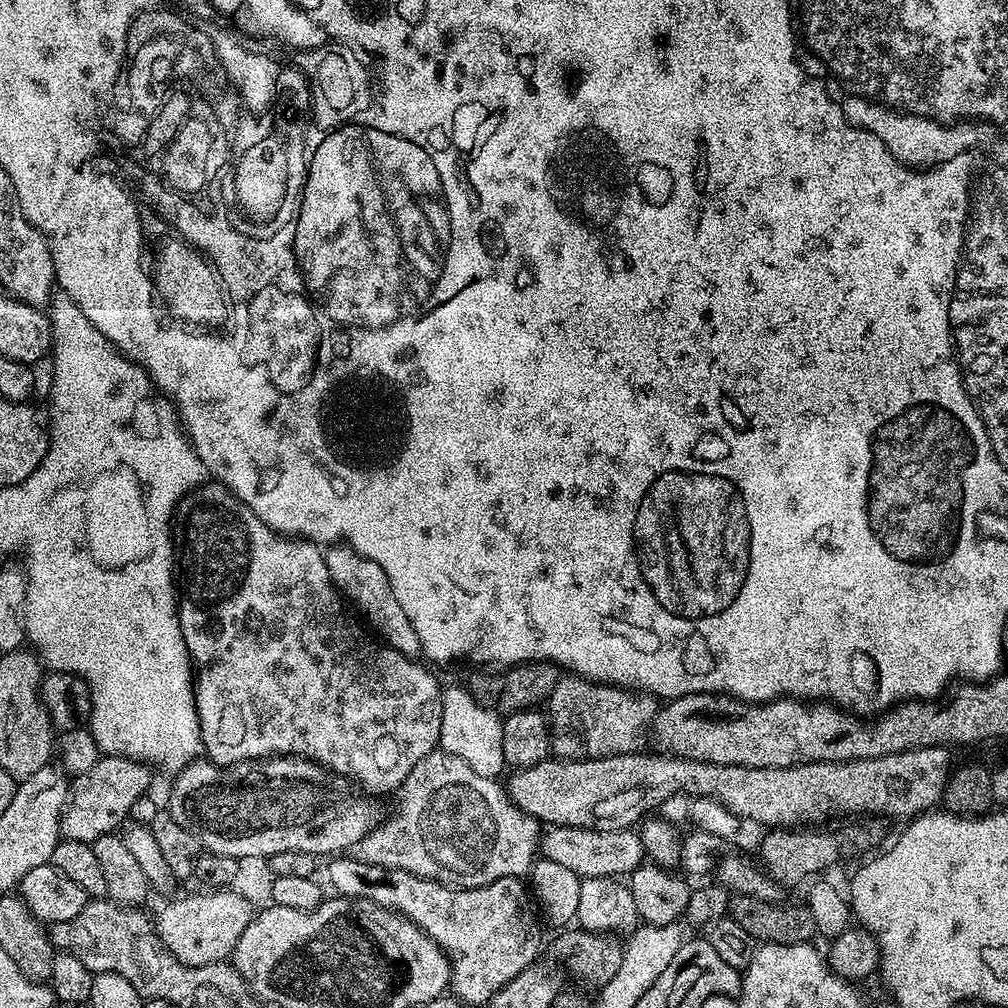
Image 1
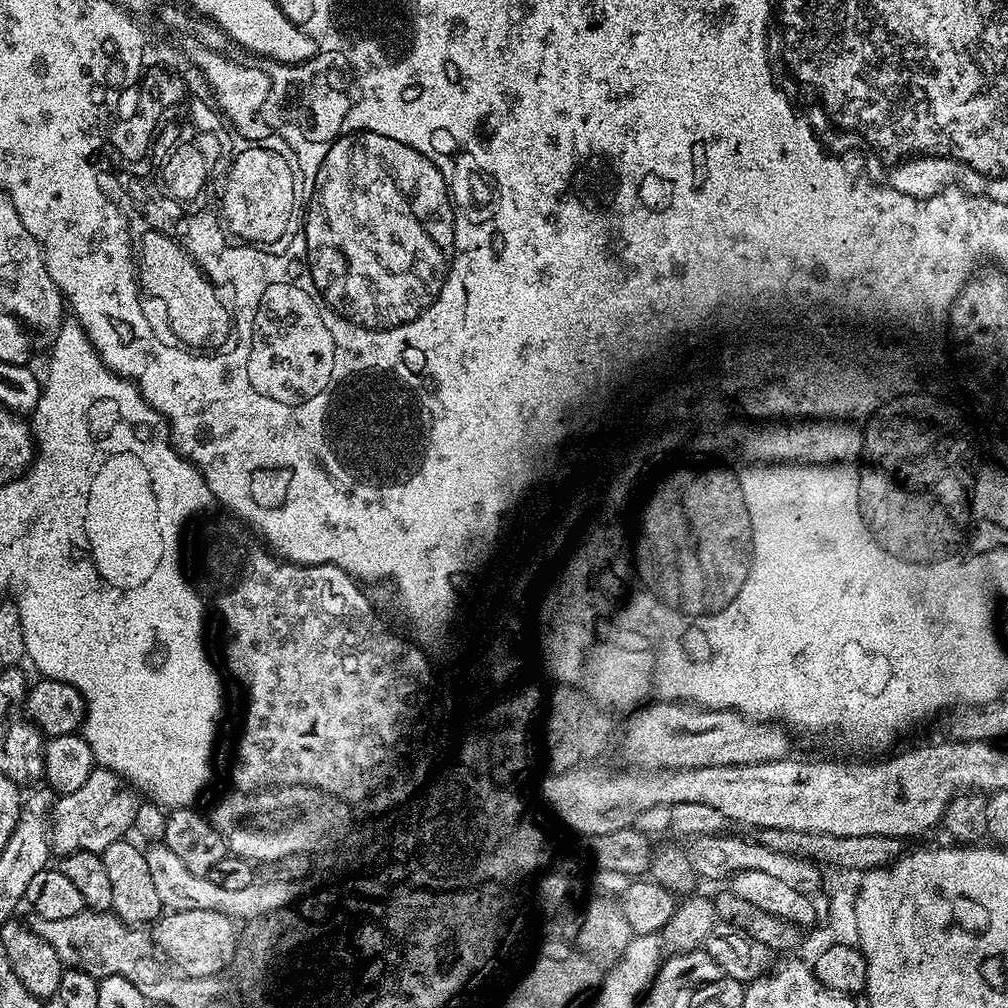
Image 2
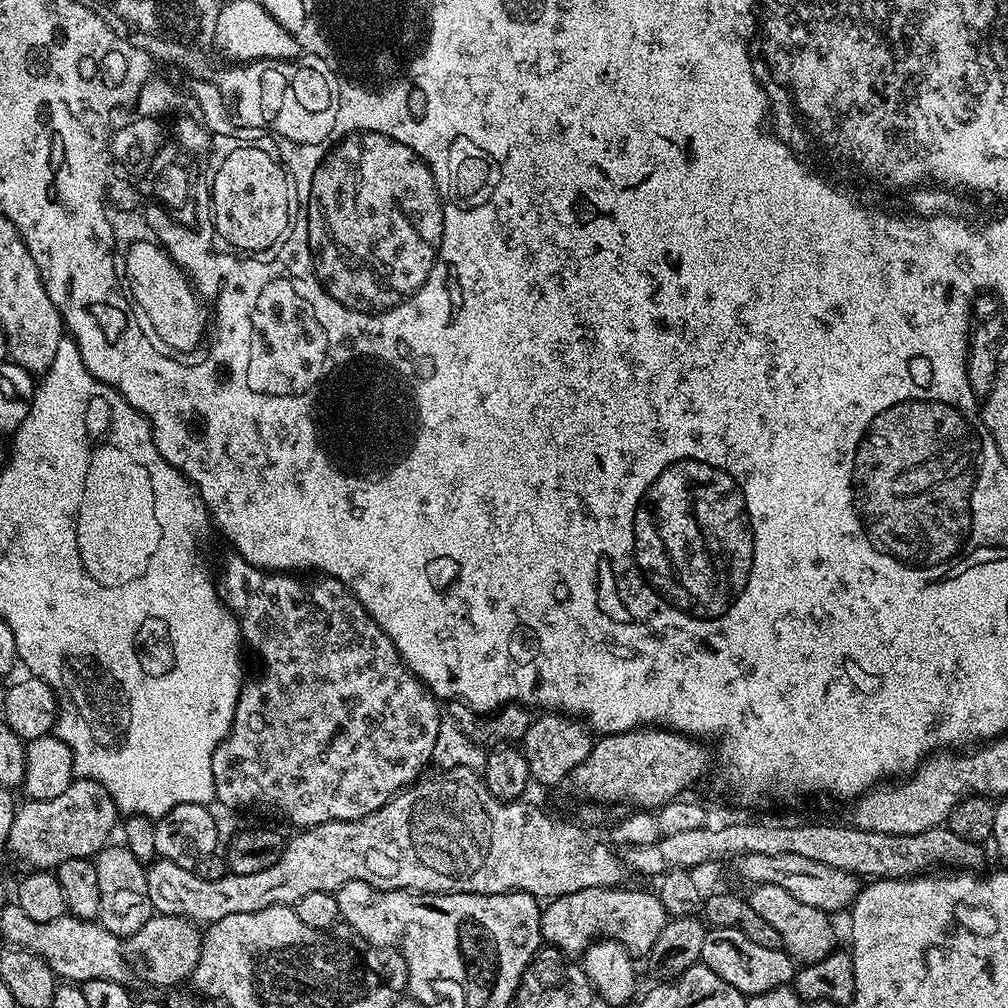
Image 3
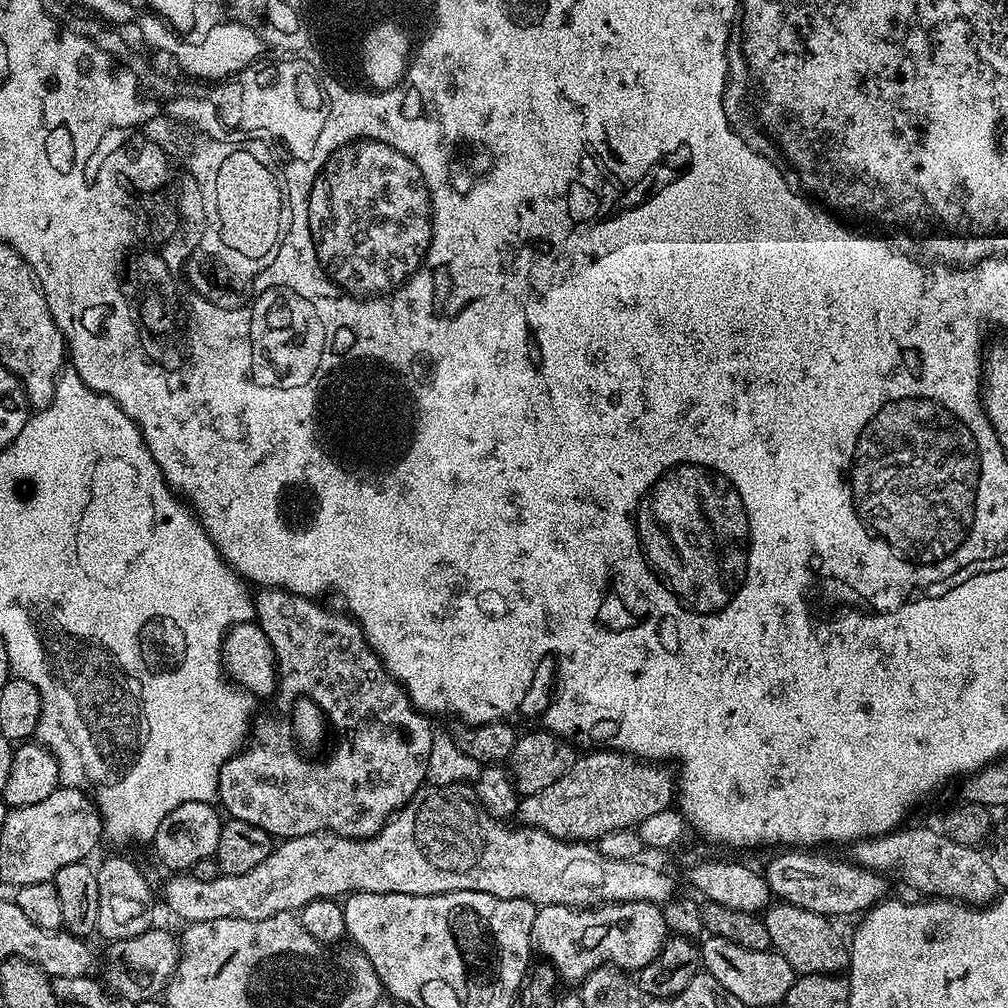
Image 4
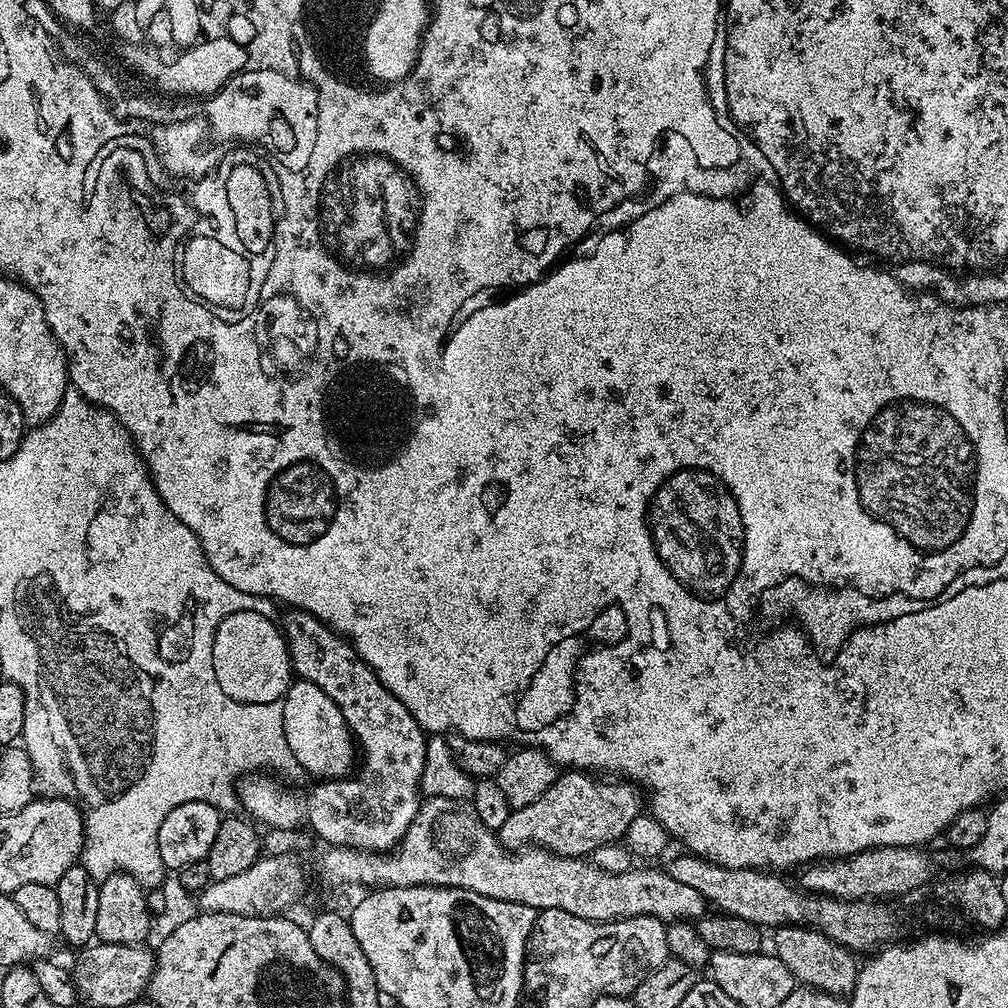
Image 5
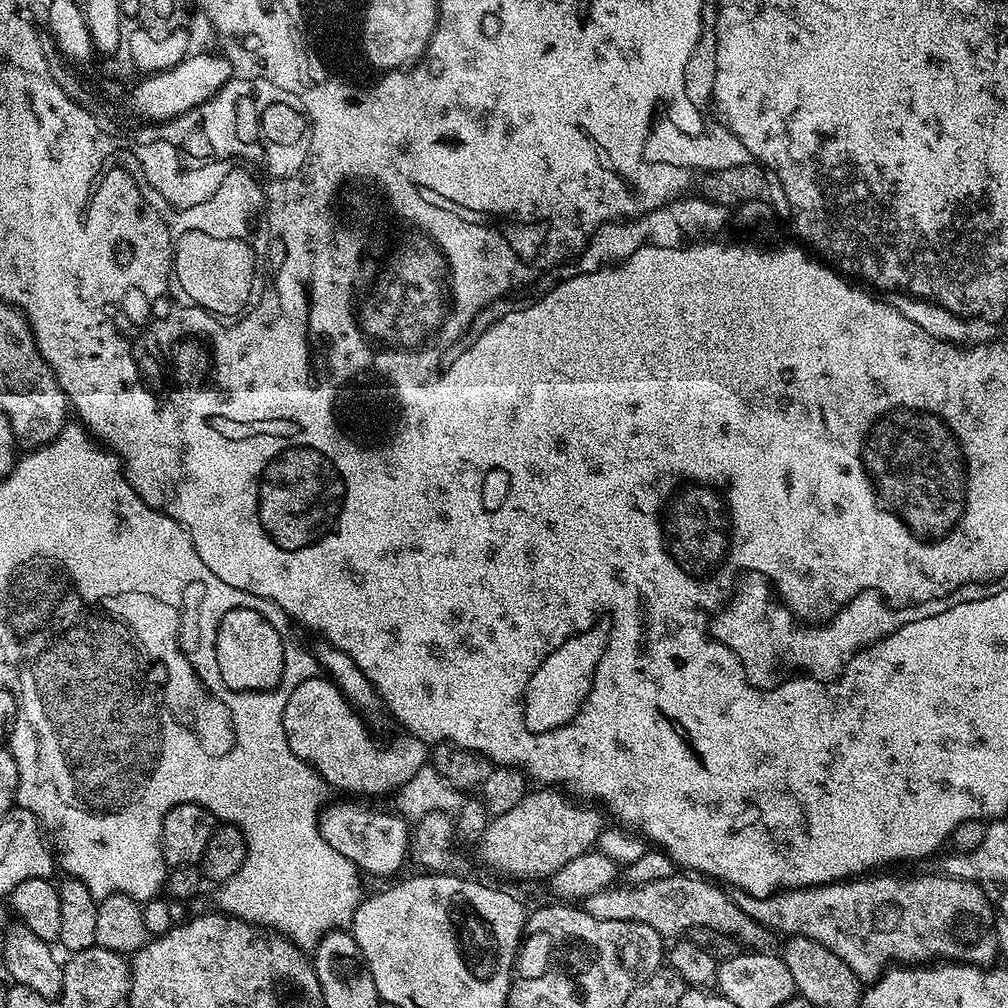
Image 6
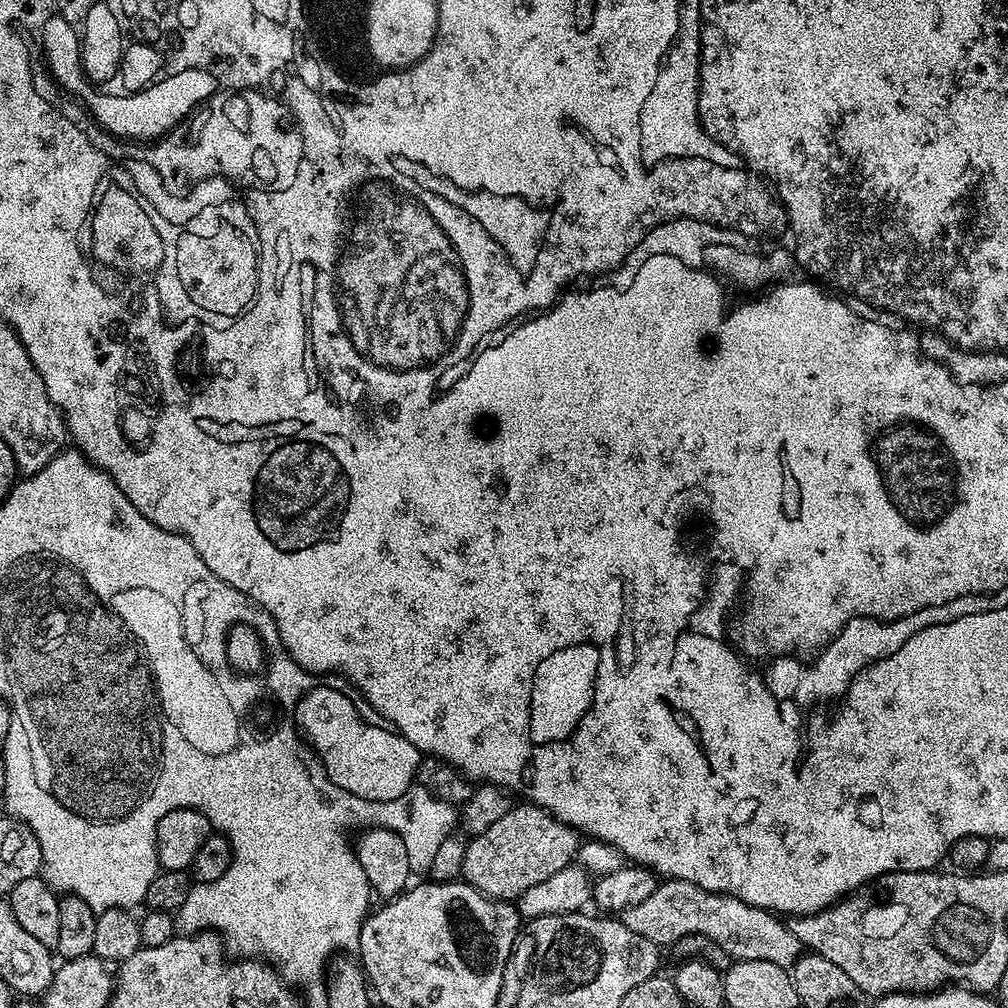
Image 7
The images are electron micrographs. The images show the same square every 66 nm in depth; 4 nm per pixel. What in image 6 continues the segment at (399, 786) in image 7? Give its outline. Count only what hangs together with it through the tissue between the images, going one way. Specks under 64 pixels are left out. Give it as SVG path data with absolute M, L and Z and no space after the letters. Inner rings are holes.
M320 674L306 678L301 684L294 686L290 698L286 698L286 710L282 714L282 726L286 730L286 742L290 742L290 750L294 750L294 754L298 754L298 758L307 760L314 771L320 776L320 779L328 783L329 789L336 791L337 788L340 794L351 794L356 798L376 798L372 796L384 796L387 792L392 791L395 793L397 790L403 789L404 785L410 783L414 778L414 774L418 774L418 770L422 770L429 763L429 745L425 744L424 741L418 739L416 736L409 736L407 734L402 736L402 740L392 740L389 744L379 744L379 742L372 737L371 730L364 725L364 720L365 717L357 712L356 709L353 708L352 703L340 693L338 686Z

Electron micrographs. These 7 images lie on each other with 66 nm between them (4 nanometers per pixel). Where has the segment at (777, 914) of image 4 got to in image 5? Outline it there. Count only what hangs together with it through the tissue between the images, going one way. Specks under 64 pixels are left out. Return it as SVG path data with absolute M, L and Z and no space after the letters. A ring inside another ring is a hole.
M796 925L775 929L772 936L776 946L775 955L799 983L836 995L846 996L852 992L860 966L855 962L855 955L847 948L826 938L820 931Z

